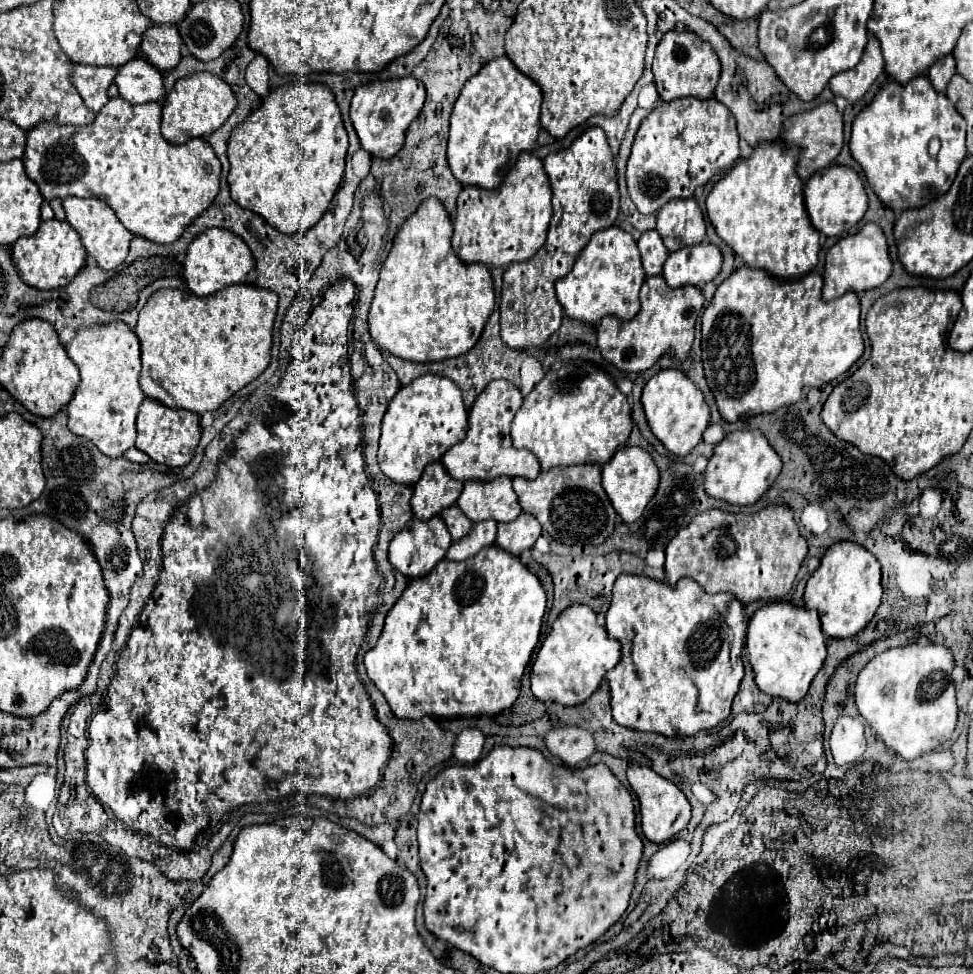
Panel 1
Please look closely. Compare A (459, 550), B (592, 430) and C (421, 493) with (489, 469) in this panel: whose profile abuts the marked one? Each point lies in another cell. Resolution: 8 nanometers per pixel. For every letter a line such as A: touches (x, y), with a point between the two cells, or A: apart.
A: apart
B: touches (511, 439)
C: touches (449, 473)

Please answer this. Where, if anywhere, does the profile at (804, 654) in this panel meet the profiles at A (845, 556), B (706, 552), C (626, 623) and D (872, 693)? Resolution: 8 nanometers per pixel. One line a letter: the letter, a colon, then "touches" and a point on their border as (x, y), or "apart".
A: touches (819, 619)
B: touches (775, 600)
C: touches (745, 635)
D: apart

